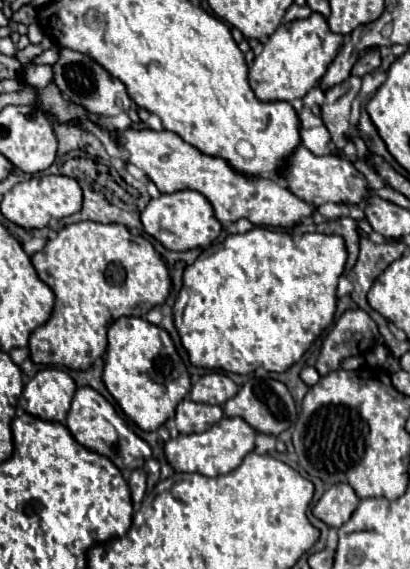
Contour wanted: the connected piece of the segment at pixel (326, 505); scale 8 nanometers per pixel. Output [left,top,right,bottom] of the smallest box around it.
[313,484,359,528]

